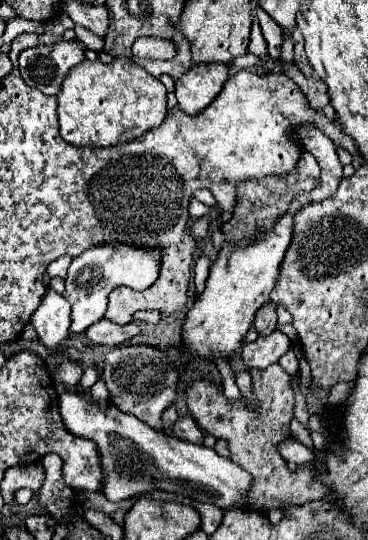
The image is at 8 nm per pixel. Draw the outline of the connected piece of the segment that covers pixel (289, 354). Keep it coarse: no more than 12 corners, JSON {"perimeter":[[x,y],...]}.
{"perimeter":[[291,348],[281,356],[279,364],[287,374],[299,370],[295,352]]}

